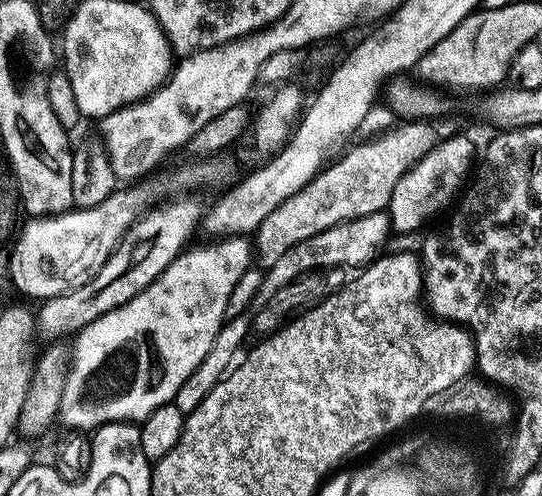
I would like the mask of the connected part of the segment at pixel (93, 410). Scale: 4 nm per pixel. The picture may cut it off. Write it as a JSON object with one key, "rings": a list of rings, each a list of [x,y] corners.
{"rings":[[[223,236],[211,240],[208,246],[184,249],[176,258],[133,300],[105,312],[93,324],[79,331],[73,338],[71,367],[65,380],[65,396],[61,396],[58,421],[71,426],[75,432],[91,432],[106,422],[142,423],[157,408],[174,402],[177,388],[205,360],[213,340],[227,318],[227,305],[233,287],[241,276],[253,266],[253,246],[243,236]]]}

